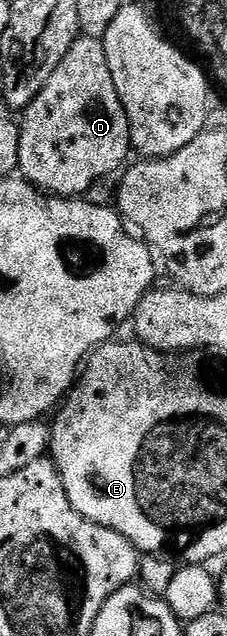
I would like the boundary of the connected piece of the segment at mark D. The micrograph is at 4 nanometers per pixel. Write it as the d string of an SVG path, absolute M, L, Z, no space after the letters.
M81 35L76 38L70 51L66 51L66 59L58 63L54 75L46 79L46 87L38 91L34 103L23 110L21 117L24 118L18 121L19 176L48 195L76 199L87 194L88 188L98 183L98 179L113 176L125 164L123 161L127 159L128 153L133 152L126 107L122 107L122 99L118 99L118 87L114 87L114 75L110 75L110 63L106 63L104 42L98 37Z

